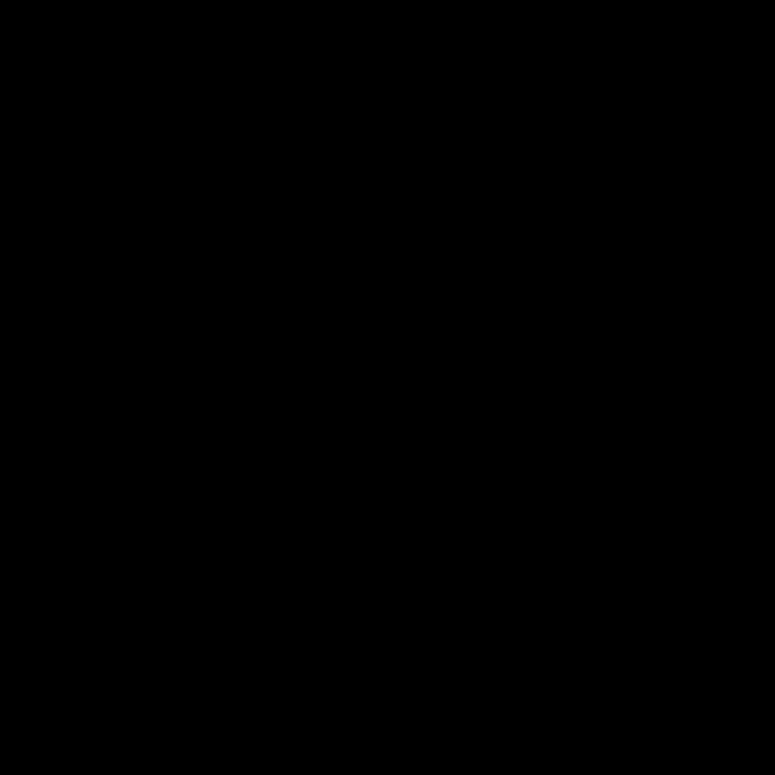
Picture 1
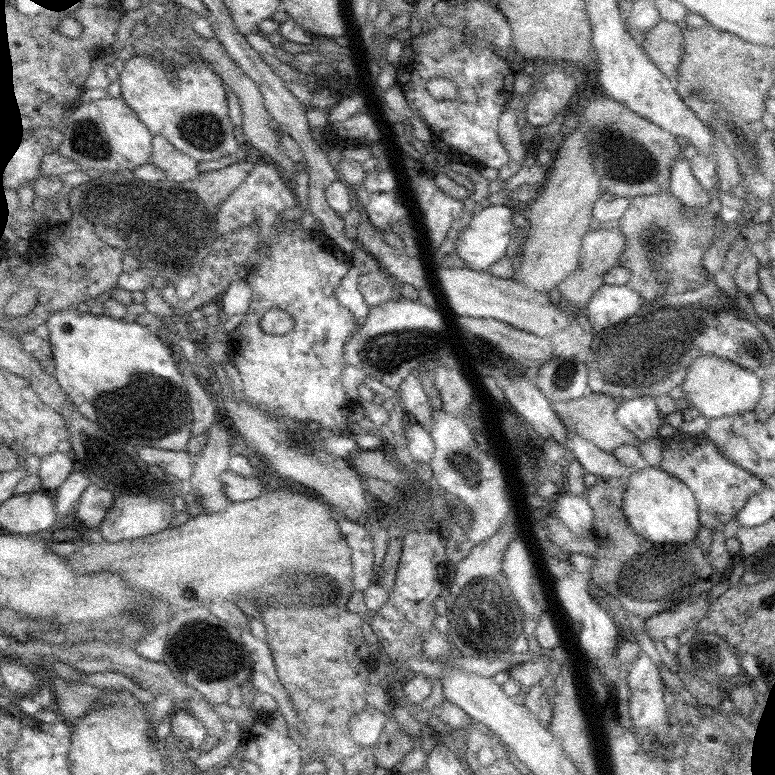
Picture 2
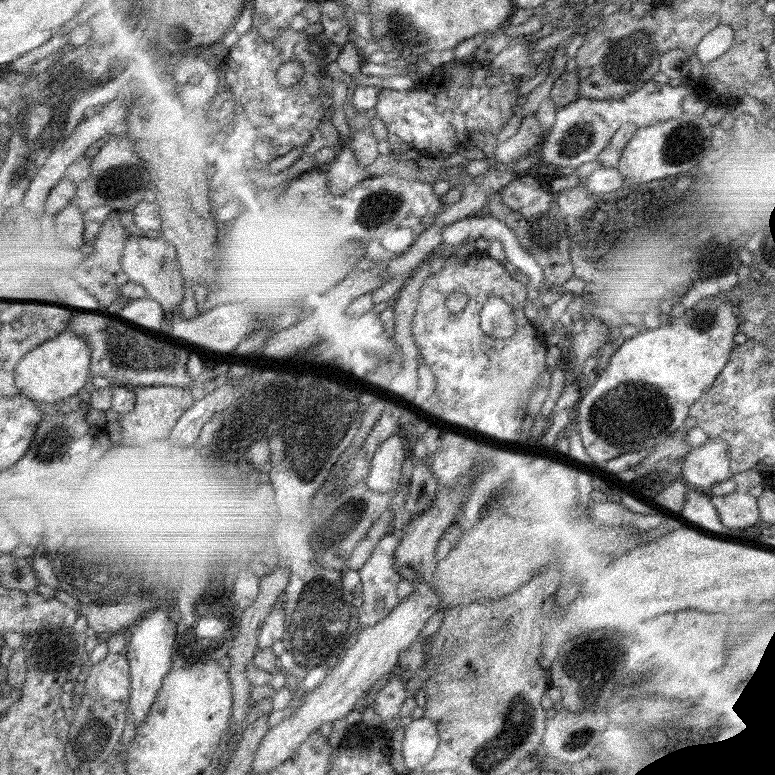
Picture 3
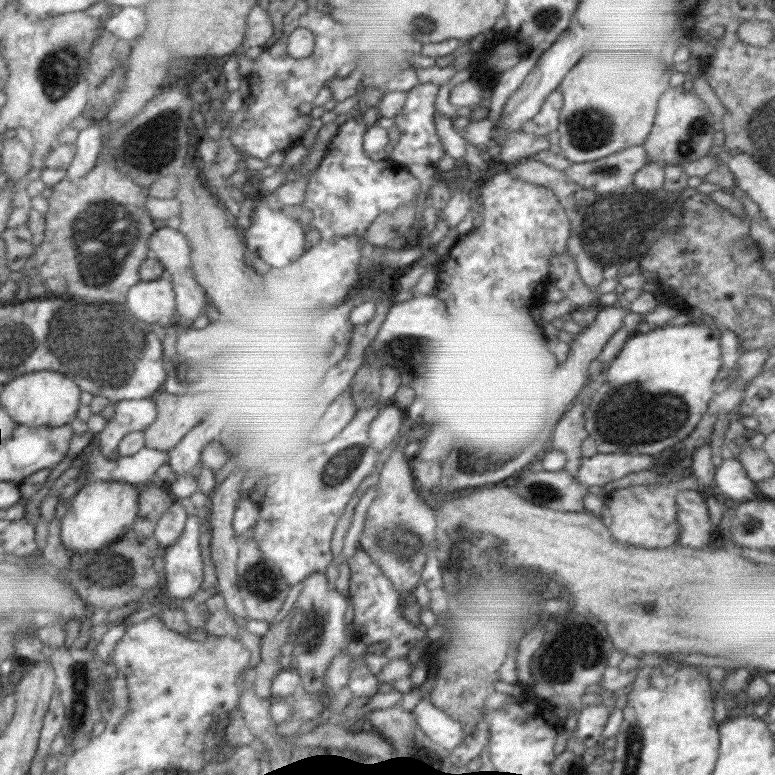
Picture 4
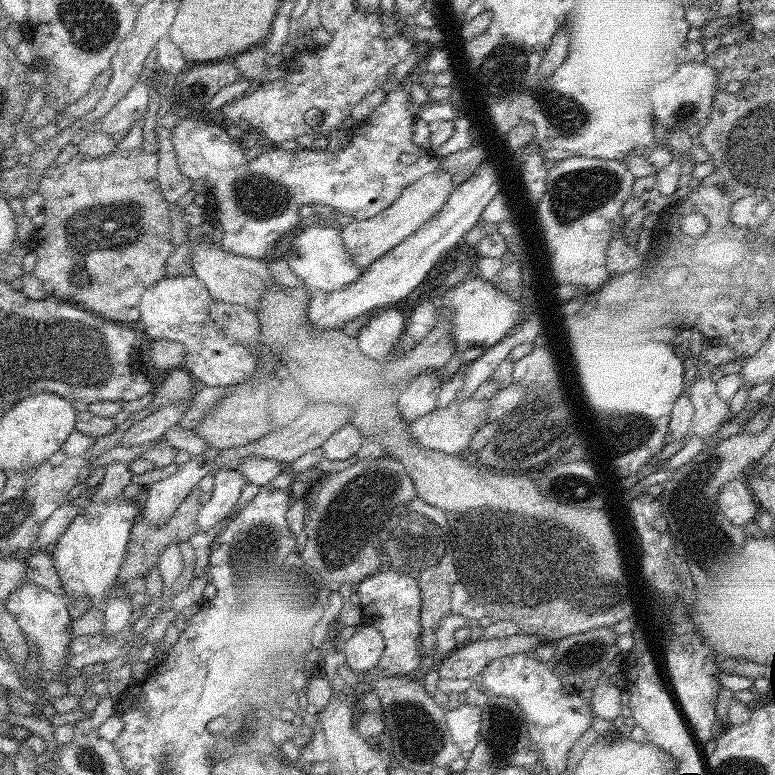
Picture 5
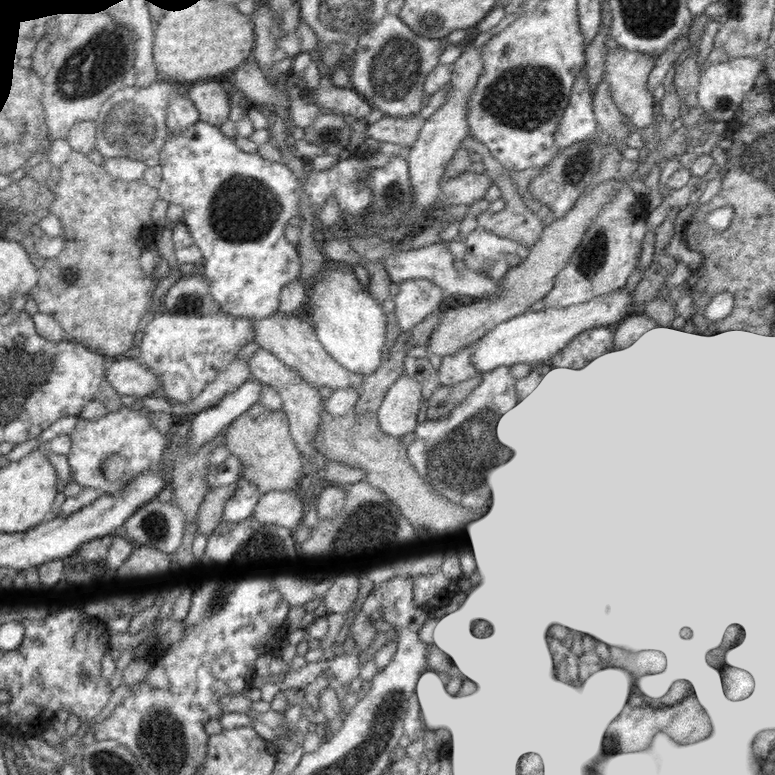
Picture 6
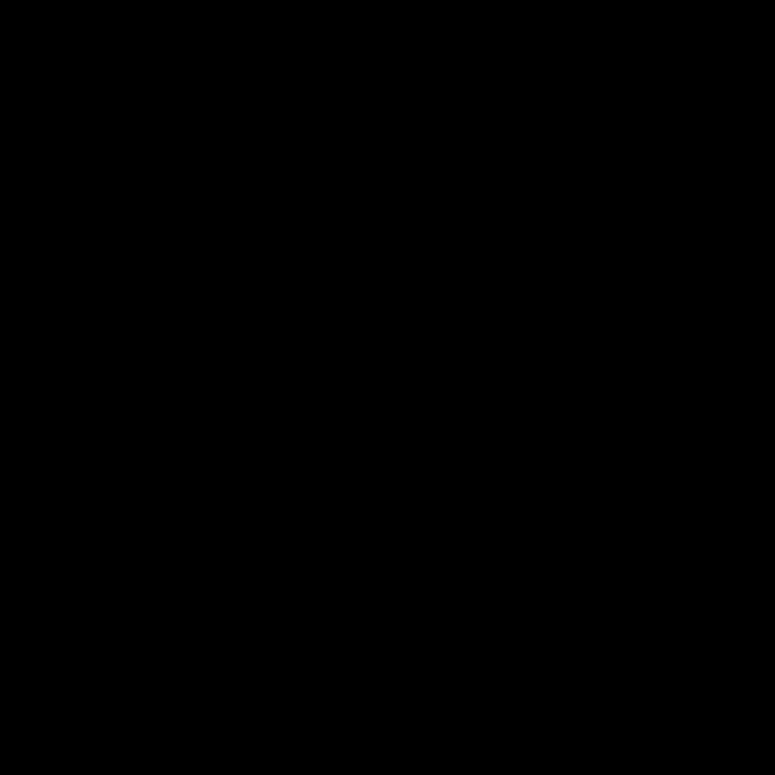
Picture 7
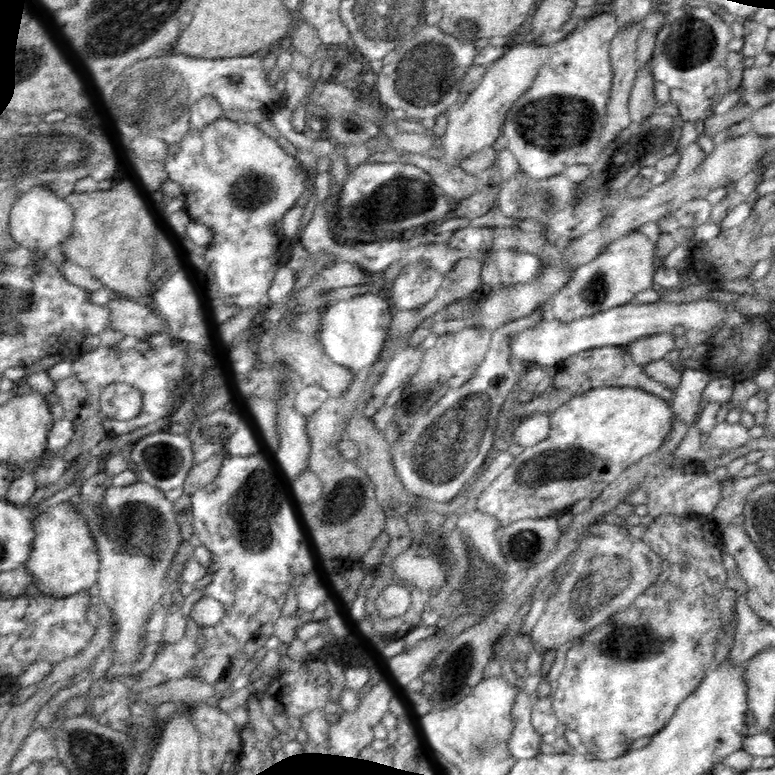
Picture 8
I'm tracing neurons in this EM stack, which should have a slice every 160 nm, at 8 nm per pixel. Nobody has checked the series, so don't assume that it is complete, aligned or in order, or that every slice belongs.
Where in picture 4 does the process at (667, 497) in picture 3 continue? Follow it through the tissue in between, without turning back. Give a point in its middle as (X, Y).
(694, 527)

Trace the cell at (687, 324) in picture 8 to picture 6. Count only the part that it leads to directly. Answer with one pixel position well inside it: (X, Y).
(532, 336)

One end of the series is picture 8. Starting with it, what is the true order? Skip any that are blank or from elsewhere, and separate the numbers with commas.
8, 6, 5, 4, 2, 3

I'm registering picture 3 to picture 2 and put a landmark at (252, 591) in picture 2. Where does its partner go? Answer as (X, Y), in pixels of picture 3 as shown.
(545, 590)

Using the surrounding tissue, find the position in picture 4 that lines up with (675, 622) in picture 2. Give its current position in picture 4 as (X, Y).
(78, 615)

